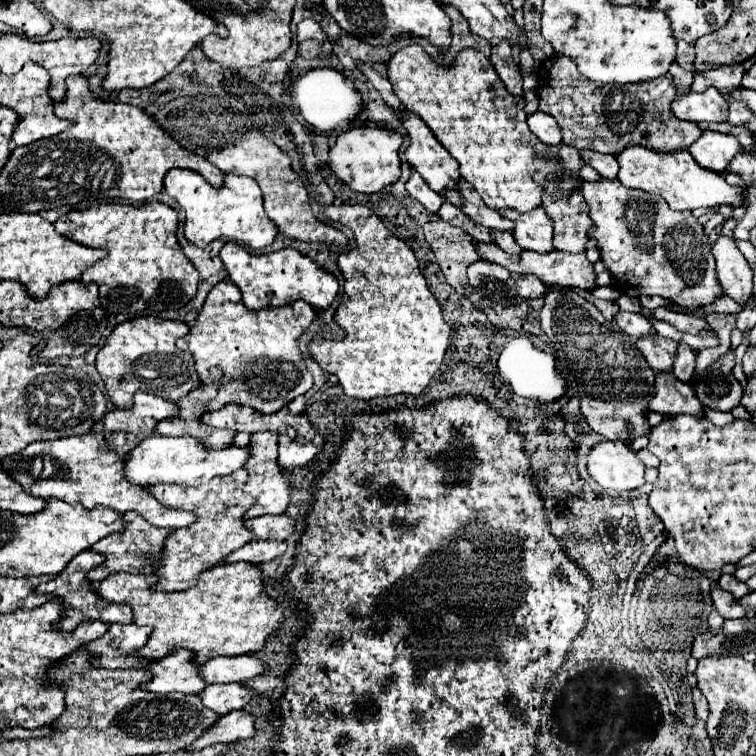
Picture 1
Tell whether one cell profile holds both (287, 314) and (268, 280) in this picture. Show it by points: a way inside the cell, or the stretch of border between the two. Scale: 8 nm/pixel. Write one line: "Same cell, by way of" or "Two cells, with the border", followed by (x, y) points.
Two cells, with the border (227, 278), (240, 288), (244, 305), (248, 309), (260, 310), (269, 306), (289, 305), (290, 303), (302, 300), (310, 304), (317, 312)

